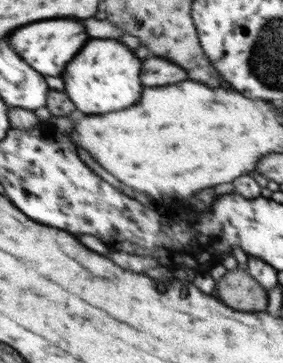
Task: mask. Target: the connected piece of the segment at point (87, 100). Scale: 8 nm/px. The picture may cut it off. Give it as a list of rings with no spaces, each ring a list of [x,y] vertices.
[[[105,37],[91,39],[91,43],[87,43],[87,47],[83,47],[83,51],[75,57],[75,63],[67,67],[63,79],[65,91],[79,111],[87,115],[105,115],[125,109],[139,99],[141,85],[137,75],[139,59],[135,59],[133,53],[116,39]]]

